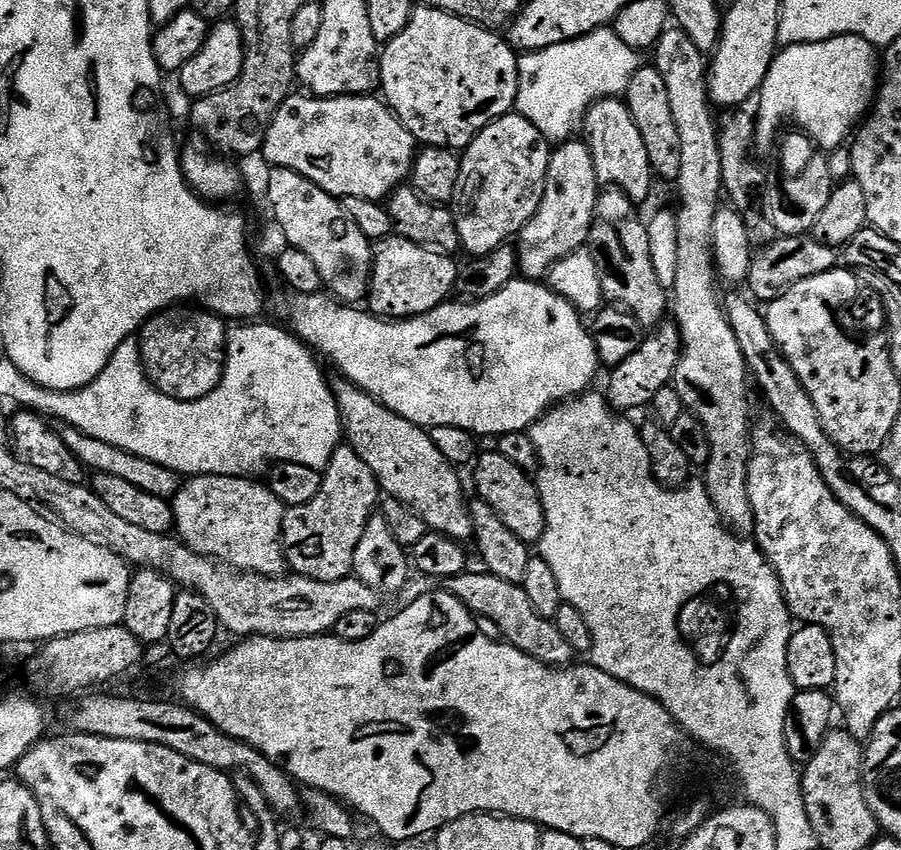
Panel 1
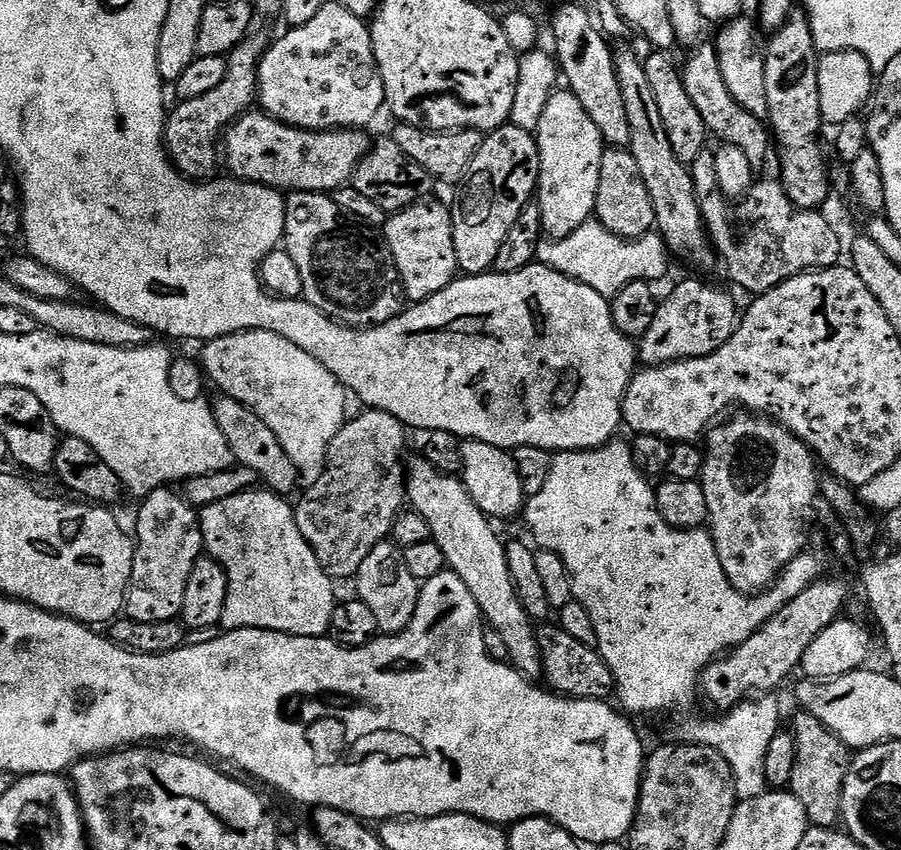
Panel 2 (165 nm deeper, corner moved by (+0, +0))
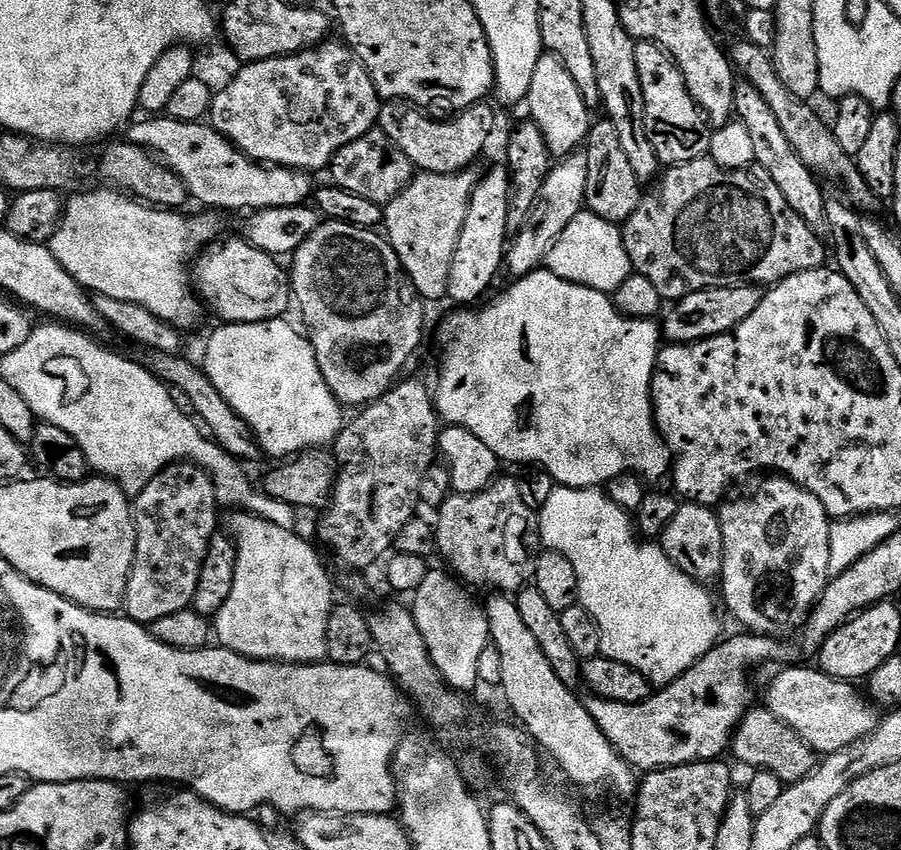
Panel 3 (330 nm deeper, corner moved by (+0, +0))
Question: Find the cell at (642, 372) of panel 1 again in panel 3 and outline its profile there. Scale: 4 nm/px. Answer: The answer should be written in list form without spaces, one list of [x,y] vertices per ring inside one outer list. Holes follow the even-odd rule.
[[[734,284],[727,288],[698,288],[689,291],[675,301],[672,313],[662,320],[662,336],[674,344],[692,344],[695,340],[705,340],[720,336],[739,326],[760,305],[761,289],[755,284]]]

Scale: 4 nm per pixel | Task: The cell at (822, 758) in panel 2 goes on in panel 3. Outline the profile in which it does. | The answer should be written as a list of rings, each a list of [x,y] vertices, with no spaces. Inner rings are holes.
[[[753,706],[740,719],[736,733],[732,736],[731,755],[740,756],[744,764],[749,764],[752,770],[775,772],[778,779],[785,785],[796,783],[812,773],[818,763],[817,753],[799,736],[786,722],[782,722],[773,712],[764,706]]]

